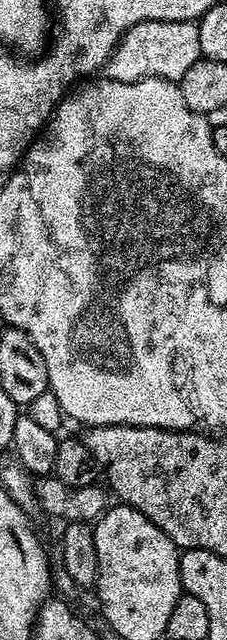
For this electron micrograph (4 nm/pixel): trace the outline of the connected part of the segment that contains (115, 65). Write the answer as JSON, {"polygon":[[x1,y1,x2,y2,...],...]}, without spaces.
{"polygon":[[148,20,135,24,120,38,116,49,108,57,103,76,120,83,140,82,148,78,166,78,179,82,198,60,201,60,199,29,193,21]]}

